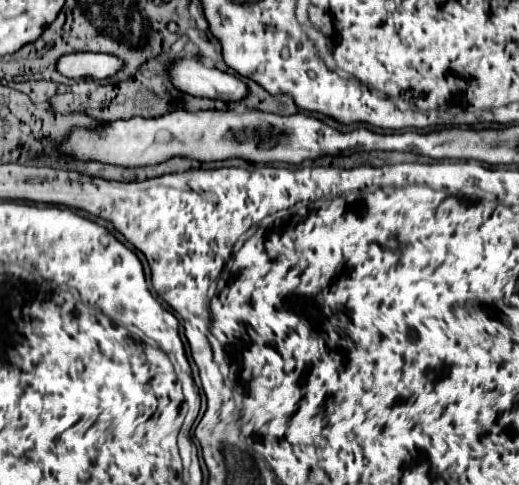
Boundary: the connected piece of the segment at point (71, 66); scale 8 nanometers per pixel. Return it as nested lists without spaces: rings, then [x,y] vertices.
[[[71,53],[57,59],[55,69],[57,73],[71,79],[81,79],[81,77],[107,79],[113,73],[117,73],[121,65],[123,63],[117,57],[105,53]]]

